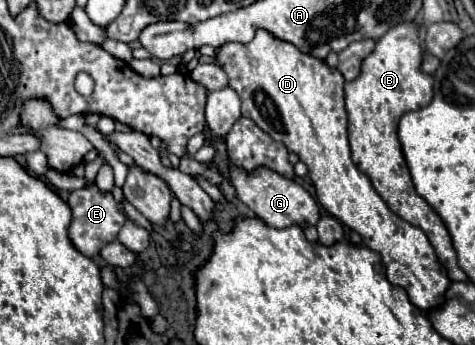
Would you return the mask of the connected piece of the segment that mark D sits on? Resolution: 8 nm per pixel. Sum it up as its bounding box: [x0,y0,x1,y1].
[215,28,451,312]

